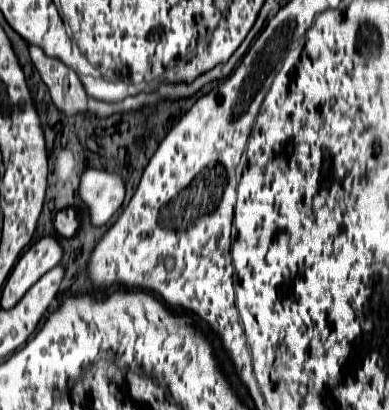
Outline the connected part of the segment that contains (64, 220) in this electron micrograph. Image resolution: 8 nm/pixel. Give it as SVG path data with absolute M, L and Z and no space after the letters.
M68 207L68 209L62 209L56 213L56 219L54 219L54 227L56 227L56 233L62 235L62 237L74 237L76 231L80 229L80 215L78 215L78 207Z

